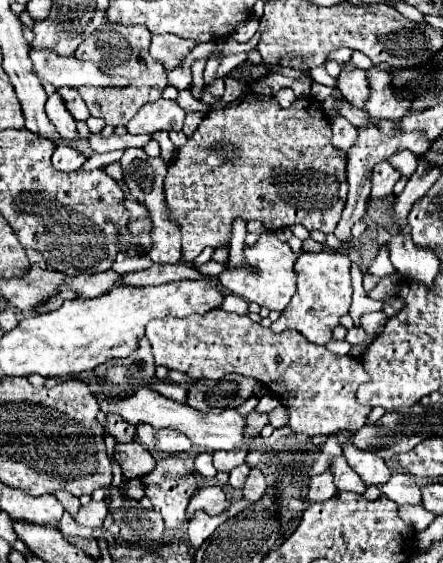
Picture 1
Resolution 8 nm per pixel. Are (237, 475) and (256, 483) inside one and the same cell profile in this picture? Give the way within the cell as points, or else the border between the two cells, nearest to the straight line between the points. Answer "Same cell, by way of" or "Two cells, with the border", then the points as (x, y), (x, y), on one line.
Two cells, with the border (241, 490), (244, 488), (244, 485), (246, 484), (246, 479), (248, 478), (251, 469)

